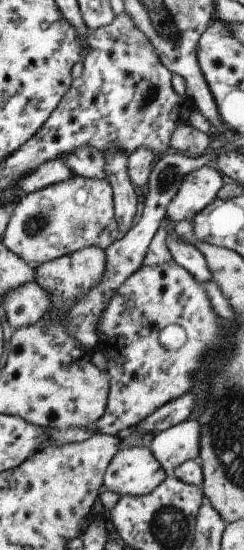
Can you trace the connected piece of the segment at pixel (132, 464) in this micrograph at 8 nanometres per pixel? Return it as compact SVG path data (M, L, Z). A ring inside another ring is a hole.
M149 447L119 448L104 473L103 485L121 496L142 496L154 492L166 478L166 470Z

